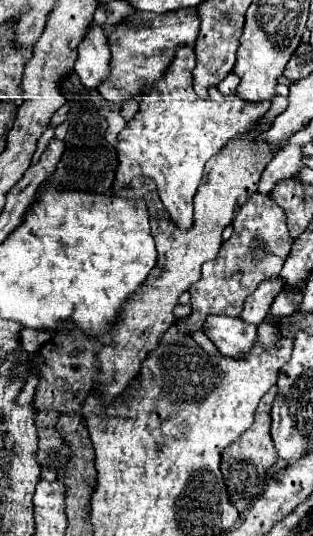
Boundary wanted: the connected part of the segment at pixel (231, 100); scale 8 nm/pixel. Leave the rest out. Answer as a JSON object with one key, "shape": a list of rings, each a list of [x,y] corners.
{"shape":[[[194,47],[179,48],[163,78],[155,82],[153,88],[145,88],[147,94],[141,96],[141,110],[119,134],[119,166],[113,182],[113,192],[119,192],[121,186],[131,184],[131,180],[137,176],[155,180],[163,206],[167,208],[175,226],[181,230],[193,228],[193,196],[203,180],[207,160],[217,156],[225,144],[253,130],[271,106],[269,102],[245,104],[243,100],[237,100],[235,94],[219,94],[217,88],[209,88],[207,98],[201,100],[193,92],[191,76],[195,62]]]}

